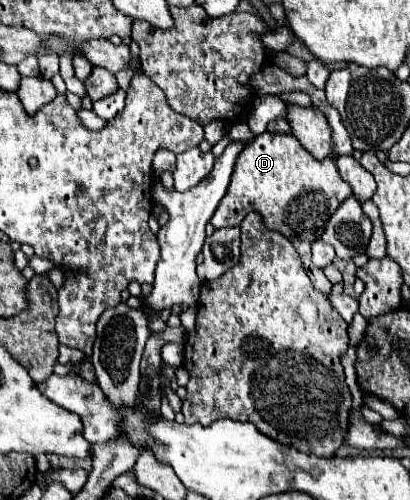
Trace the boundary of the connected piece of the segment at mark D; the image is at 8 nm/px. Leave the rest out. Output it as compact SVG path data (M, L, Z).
M264 131L252 143L248 143L248 147L238 155L236 165L234 165L234 173L232 173L232 179L230 179L230 187L228 187L224 199L220 201L216 213L212 215L210 223L214 225L214 229L234 227L248 213L256 211L264 217L264 223L266 223L268 229L280 231L284 237L298 237L298 239L314 241L322 235L324 223L330 219L330 215L350 195L352 195L352 189L348 187L348 183L344 183L344 179L340 179L340 173L336 171L334 159L328 157L328 159L318 161L316 157L308 155L308 151L304 151L304 147L300 147L298 139L292 137L290 133Z

